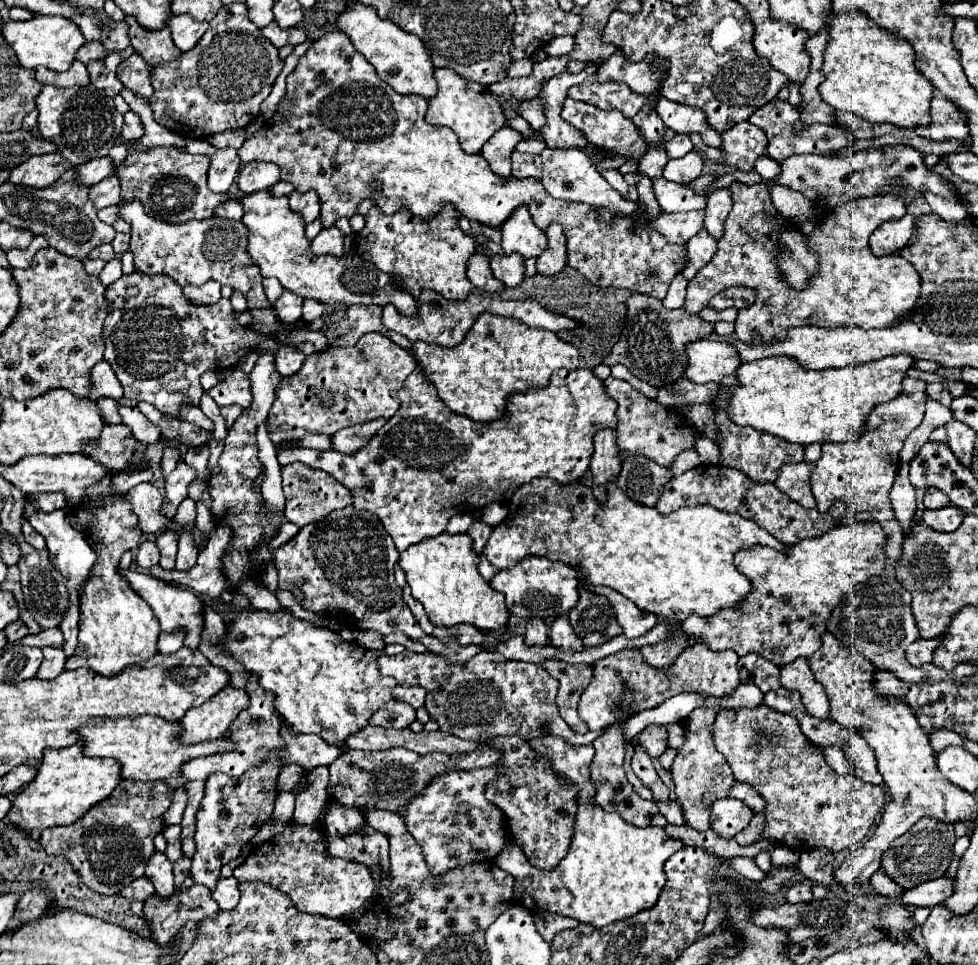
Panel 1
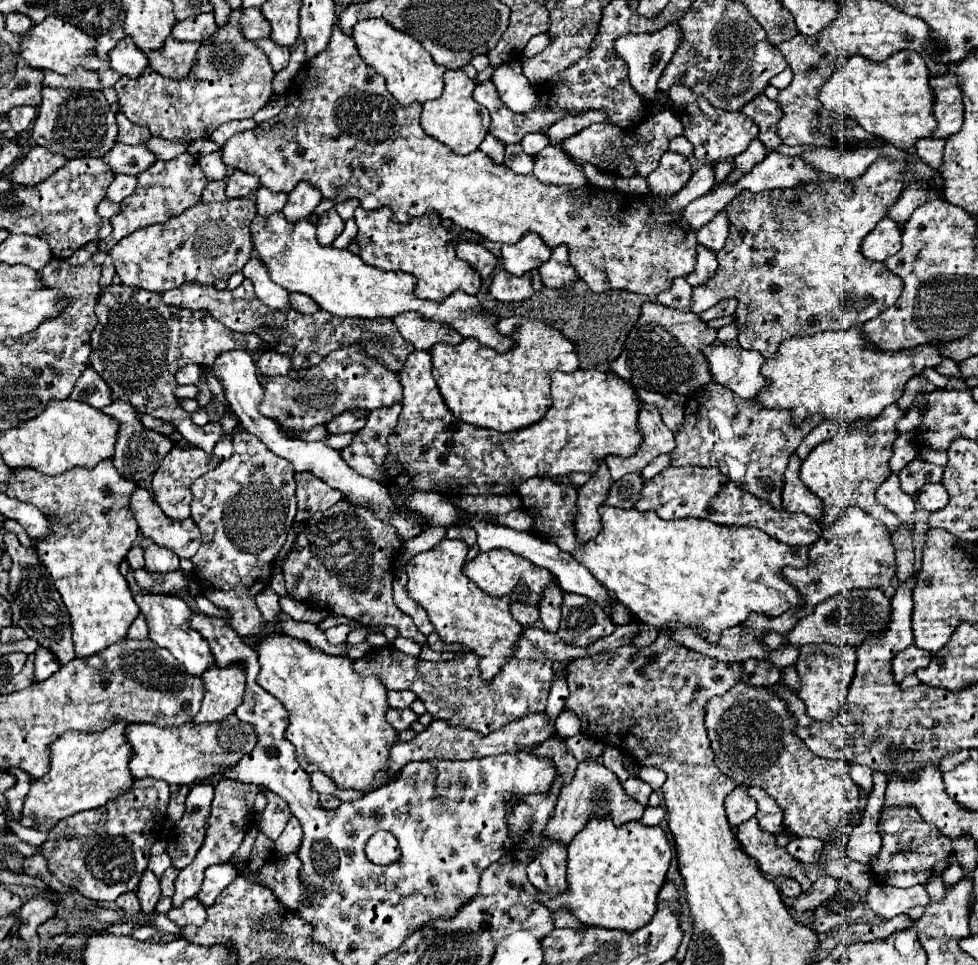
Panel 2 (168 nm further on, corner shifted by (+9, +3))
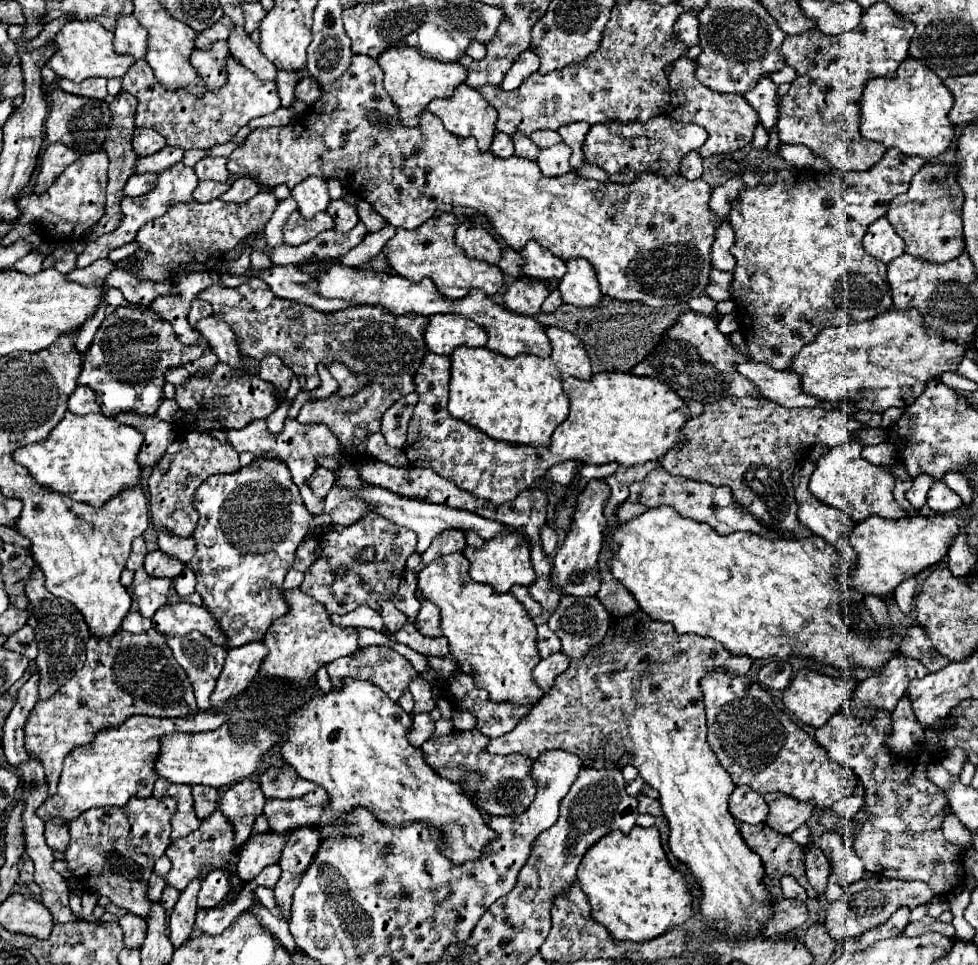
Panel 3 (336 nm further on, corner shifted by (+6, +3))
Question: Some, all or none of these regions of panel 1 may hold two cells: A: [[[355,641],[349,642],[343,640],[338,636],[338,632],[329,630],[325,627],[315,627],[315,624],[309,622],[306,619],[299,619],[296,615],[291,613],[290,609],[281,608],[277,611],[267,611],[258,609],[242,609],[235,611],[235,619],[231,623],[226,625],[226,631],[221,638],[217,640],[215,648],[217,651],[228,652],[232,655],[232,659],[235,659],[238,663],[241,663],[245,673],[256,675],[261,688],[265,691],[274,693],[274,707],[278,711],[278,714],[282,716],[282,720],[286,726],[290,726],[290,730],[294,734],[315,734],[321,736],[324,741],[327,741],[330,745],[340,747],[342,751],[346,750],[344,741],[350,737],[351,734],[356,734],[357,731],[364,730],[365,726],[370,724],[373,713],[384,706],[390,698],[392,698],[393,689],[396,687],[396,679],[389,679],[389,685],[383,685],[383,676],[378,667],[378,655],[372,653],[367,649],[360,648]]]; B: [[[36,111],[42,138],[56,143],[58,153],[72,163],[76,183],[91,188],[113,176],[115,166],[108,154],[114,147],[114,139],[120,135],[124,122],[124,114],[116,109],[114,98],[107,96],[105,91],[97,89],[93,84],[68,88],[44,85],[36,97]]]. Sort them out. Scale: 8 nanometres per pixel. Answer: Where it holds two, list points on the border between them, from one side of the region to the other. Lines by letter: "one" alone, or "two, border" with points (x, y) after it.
A: one
B: two, border (107, 156), (90, 158), (86, 162), (73, 167)

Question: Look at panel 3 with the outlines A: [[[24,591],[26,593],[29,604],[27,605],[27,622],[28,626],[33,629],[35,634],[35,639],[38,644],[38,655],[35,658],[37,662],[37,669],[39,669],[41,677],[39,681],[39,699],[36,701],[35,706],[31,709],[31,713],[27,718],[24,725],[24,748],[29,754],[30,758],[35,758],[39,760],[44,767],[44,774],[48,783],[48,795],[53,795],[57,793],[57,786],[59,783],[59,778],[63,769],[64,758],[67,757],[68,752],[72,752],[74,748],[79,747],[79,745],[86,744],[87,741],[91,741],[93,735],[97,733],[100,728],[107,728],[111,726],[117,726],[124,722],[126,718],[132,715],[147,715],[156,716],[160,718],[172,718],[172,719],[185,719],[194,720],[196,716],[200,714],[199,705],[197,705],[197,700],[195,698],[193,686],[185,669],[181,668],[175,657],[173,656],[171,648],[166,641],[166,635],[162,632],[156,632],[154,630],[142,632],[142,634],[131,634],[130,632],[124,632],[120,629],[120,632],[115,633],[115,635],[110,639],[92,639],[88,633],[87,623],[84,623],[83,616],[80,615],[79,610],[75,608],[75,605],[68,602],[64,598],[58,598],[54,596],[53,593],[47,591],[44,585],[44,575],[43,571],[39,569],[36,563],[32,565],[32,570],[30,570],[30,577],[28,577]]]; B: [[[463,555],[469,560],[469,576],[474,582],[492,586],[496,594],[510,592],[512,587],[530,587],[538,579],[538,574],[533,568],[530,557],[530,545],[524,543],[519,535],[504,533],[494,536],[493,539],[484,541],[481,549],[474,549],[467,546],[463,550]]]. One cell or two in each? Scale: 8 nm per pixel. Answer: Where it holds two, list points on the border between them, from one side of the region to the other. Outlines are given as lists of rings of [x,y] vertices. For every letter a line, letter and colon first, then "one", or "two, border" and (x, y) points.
A: two, border (91, 638), (86, 643), (85, 658), (82, 666), (49, 697), (39, 699)
B: one

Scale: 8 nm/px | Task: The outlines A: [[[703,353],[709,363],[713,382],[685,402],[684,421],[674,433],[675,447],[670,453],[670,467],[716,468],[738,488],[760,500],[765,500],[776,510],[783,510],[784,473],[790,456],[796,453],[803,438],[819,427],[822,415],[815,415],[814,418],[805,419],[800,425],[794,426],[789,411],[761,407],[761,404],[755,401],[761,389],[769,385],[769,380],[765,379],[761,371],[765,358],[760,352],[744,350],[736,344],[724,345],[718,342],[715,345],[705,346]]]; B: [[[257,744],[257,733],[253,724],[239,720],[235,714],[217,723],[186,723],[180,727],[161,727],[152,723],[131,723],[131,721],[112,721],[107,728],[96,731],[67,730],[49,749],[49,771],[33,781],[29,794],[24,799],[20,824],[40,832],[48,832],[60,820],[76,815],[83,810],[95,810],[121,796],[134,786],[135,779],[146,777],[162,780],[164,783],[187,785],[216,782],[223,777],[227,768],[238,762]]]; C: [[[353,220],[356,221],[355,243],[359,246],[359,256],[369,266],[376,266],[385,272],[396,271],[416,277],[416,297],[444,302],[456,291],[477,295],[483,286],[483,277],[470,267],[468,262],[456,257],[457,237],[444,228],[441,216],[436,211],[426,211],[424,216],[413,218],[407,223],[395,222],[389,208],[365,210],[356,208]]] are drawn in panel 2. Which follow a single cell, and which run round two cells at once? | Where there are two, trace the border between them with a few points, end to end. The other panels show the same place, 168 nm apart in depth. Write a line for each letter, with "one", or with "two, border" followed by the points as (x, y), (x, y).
A: two, border (713, 382), (721, 383), (738, 395), (754, 400)
B: two, border (130, 722), (124, 734), (132, 748), (132, 757), (128, 761), (128, 766), (135, 778)
C: one

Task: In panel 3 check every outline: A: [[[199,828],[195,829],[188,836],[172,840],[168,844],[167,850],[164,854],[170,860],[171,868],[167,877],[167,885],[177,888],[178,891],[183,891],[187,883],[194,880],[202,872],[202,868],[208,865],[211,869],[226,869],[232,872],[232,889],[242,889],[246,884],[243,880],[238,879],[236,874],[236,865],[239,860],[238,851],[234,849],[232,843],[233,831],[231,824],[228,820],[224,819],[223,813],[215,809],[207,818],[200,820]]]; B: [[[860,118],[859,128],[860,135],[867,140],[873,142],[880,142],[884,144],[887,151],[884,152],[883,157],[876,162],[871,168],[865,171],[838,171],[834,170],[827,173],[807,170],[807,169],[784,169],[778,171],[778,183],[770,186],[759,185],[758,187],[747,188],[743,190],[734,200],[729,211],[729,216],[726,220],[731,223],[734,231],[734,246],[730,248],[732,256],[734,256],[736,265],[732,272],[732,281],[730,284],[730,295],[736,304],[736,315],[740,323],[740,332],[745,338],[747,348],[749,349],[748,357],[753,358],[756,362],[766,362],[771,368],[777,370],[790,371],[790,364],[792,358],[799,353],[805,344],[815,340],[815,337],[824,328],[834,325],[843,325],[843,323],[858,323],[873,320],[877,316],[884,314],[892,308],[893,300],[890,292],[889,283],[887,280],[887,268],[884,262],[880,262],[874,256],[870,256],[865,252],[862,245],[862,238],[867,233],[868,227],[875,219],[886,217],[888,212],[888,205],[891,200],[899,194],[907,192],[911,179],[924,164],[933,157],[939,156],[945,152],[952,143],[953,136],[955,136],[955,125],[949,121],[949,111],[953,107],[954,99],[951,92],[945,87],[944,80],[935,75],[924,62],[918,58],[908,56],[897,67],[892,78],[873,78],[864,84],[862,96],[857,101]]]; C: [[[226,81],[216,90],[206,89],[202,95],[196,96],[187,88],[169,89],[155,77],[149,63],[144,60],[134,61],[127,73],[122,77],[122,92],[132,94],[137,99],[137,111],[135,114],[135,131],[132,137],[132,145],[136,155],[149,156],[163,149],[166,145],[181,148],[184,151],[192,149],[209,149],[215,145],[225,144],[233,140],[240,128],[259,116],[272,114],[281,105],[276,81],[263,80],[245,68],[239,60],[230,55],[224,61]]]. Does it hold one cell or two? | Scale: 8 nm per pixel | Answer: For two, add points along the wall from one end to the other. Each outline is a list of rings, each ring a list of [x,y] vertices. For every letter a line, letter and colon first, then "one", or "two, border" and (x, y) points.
A: one
B: two, border (887, 149), (889, 147), (896, 147), (906, 155), (918, 155), (927, 161)
C: two, border (136, 128), (147, 127), (154, 129), (165, 140), (166, 144)

